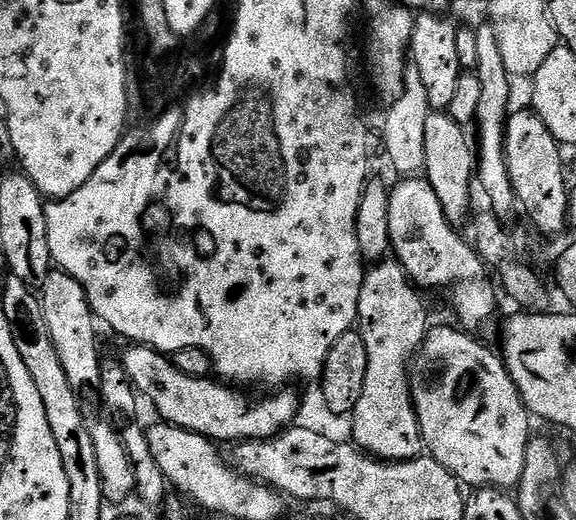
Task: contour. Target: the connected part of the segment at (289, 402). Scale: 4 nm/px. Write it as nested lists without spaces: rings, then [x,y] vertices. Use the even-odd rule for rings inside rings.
[[[130,345],[127,348],[120,357],[127,380],[143,400],[146,398],[158,410],[157,418],[163,423],[202,435],[218,445],[237,445],[247,439],[271,439],[295,422],[300,395],[298,391],[290,391],[294,389],[278,389],[263,394],[266,395],[263,399],[253,403],[246,396],[249,394],[225,382],[210,377],[197,379],[188,377],[188,373],[180,373],[173,358],[152,347]]]

